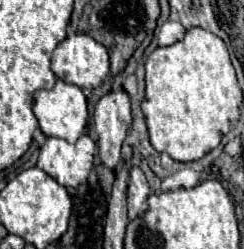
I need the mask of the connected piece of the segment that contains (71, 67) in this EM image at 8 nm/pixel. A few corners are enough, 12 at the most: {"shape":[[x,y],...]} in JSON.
{"shape":[[89,34],[53,50],[51,70],[79,88],[109,74],[109,52]]}

